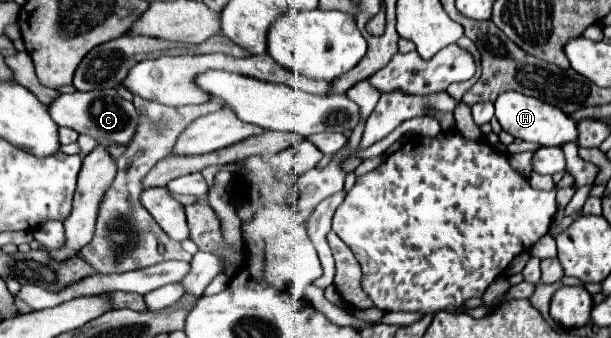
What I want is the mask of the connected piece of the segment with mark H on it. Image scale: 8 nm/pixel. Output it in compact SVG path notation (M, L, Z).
M505 92L495 100L495 118L499 120L501 128L509 132L515 140L533 142L545 148L575 142L575 138L579 136L577 122L571 116L567 116L563 110L559 110L559 106L551 106L547 102L541 102L537 98L519 92Z

